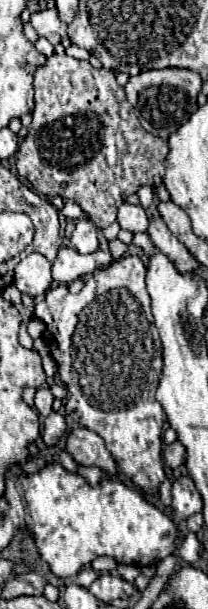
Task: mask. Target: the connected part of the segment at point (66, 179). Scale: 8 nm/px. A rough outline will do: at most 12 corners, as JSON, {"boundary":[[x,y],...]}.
{"boundary":[[54,53],[34,73],[18,175],[98,229],[168,143],[112,71]]}

